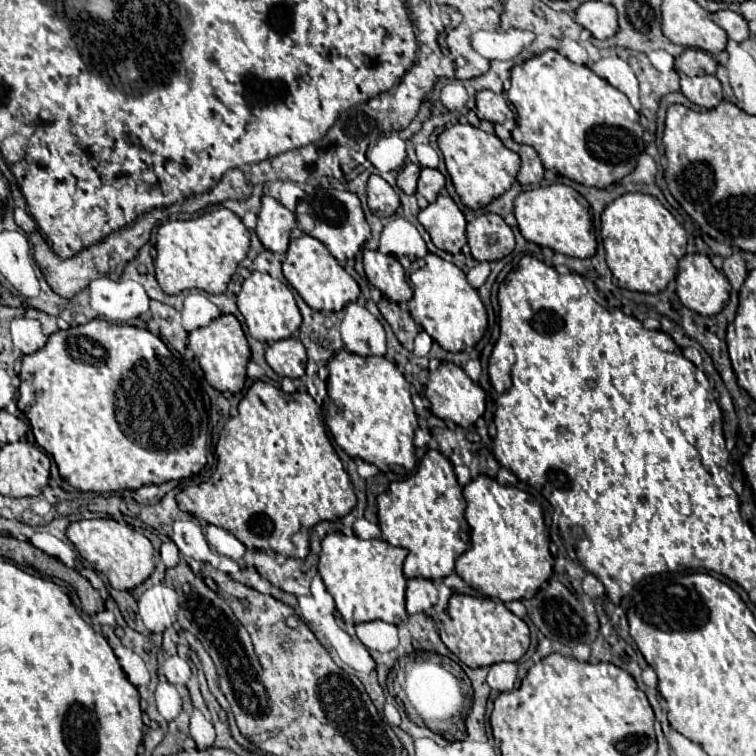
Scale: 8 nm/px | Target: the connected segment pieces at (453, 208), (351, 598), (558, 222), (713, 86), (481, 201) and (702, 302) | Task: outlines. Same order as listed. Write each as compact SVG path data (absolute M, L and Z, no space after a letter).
M446 191L418 213L418 221L438 249L456 255L466 245L466 219Z
M328 533L322 539L318 573L336 601L336 611L342 615L346 623L358 625L364 621L386 621L386 623L402 623L408 613L404 605L406 577L402 573L402 563L408 551L402 547L388 545L382 539L358 539L346 537L344 533Z
M552 183L520 193L514 201L514 215L518 219L518 227L524 239L540 247L550 247L556 253L578 259L588 259L596 253L596 237L592 233L590 221L590 203L568 185Z
M680 75L680 91L694 103L706 109L714 109L722 99L722 85L714 75L704 75L704 77L688 77Z
M456 123L444 129L438 135L438 147L444 155L446 169L454 183L454 189L468 209L482 209L492 199L506 193L520 169L520 157L516 153L506 149L496 135L484 133L482 129L472 127L470 123Z
M684 255L676 275L676 295L684 307L698 315L716 315L728 301L730 285L708 255Z

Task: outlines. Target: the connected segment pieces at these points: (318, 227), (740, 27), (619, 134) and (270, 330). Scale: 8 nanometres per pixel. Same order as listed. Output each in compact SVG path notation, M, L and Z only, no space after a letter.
M316 189L312 195L306 195L304 201L296 205L296 225L302 233L322 241L332 257L338 261L354 259L356 253L370 239L370 225L364 219L364 211L358 195L338 189Z
M724 9L724 11L720 11L720 13L714 13L714 15L712 15L712 21L726 31L728 39L734 39L734 41L738 41L738 43L744 41L744 39L748 39L748 35L750 35L748 25L746 25L746 21L742 19L742 15L738 15L738 13L730 11L730 9Z
M544 51L514 67L508 101L512 103L512 107L516 107L518 113L518 125L512 131L512 139L516 143L534 147L542 159L544 169L574 179L582 185L604 189L612 183L622 181L628 173L634 171L636 161L644 151L644 129L640 125L640 115L630 105L628 97L620 89L598 77L586 65L576 65L562 57L558 51Z
M252 271L252 275L242 283L242 289L238 293L238 309L244 315L248 333L262 343L272 343L272 341L294 337L302 321L300 309L294 301L292 291L282 281L260 271Z

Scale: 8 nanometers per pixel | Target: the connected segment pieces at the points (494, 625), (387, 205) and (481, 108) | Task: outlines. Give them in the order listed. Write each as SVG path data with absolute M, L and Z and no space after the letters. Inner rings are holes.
M452 595L446 611L450 621L440 625L441 640L462 663L466 663L472 669L488 667L502 661L518 661L528 651L528 625L498 601L472 595Z
M370 175L366 191L368 191L368 207L376 217L390 217L400 207L396 191L380 175Z
M488 89L476 93L476 115L478 119L490 121L490 123L504 123L506 119L512 119L512 111L504 101L504 97Z

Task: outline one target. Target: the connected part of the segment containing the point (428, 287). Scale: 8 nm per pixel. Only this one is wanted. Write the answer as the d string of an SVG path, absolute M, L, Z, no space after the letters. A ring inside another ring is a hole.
M428 253L424 261L426 265L410 275L414 295L408 305L412 319L446 351L456 353L474 347L488 327L486 309L478 291L466 281L466 275L454 263L448 263L434 253Z

